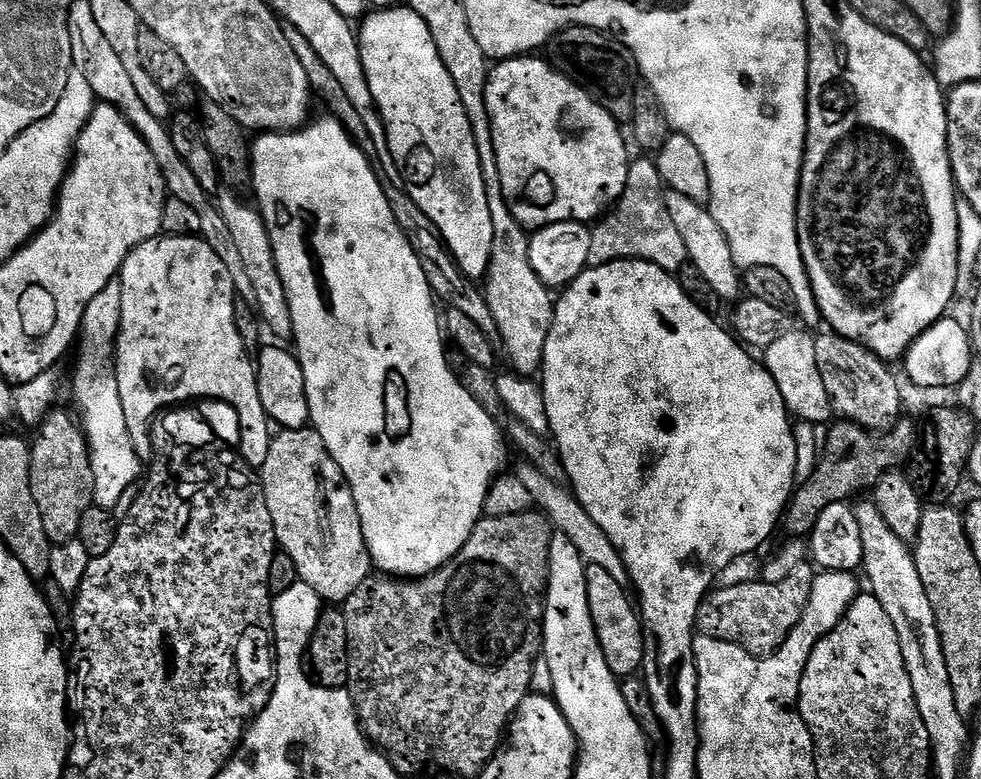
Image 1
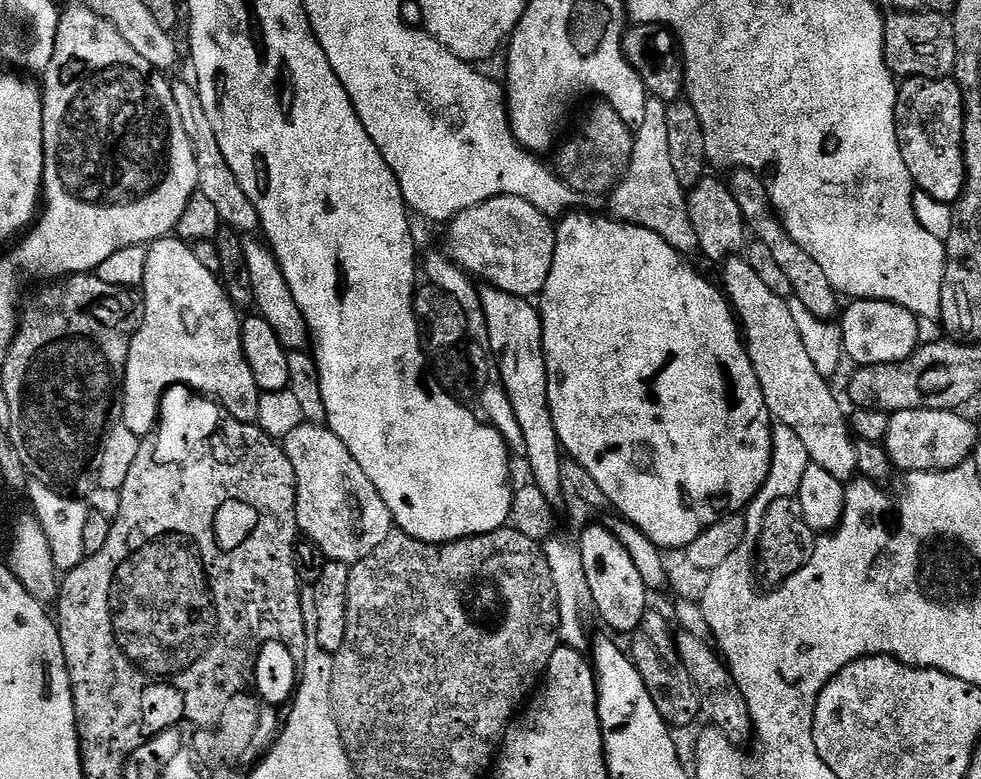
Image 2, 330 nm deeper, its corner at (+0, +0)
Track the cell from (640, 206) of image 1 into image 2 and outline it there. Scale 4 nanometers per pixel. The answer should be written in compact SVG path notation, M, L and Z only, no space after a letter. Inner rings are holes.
M649 98L646 102L646 118L642 118L640 125L634 129L634 150L628 173L612 189L606 208L613 220L654 230L654 234L658 234L658 238L666 238L676 252L695 253L698 234L694 234L694 222L690 222L686 189L678 182L678 174L674 174L674 165L670 162L670 154L674 151L671 140L674 132L666 126L667 109L665 101Z

